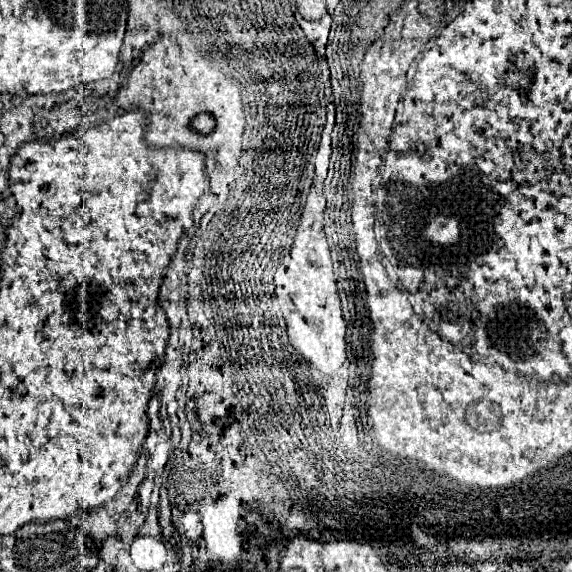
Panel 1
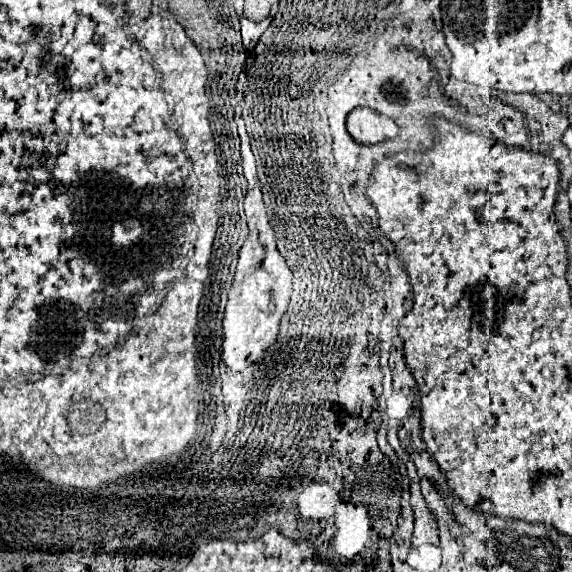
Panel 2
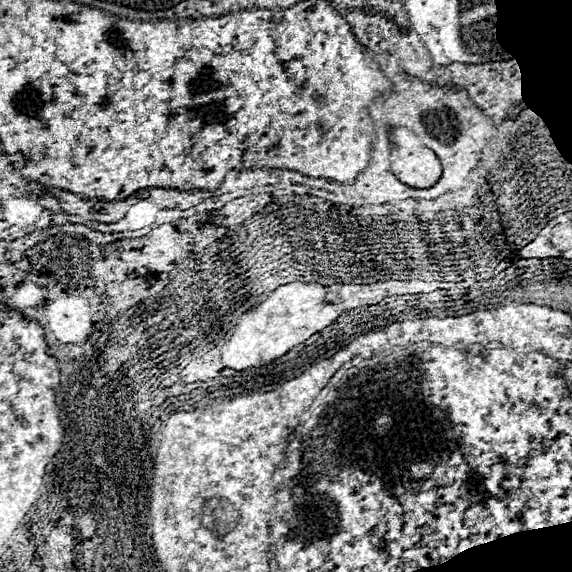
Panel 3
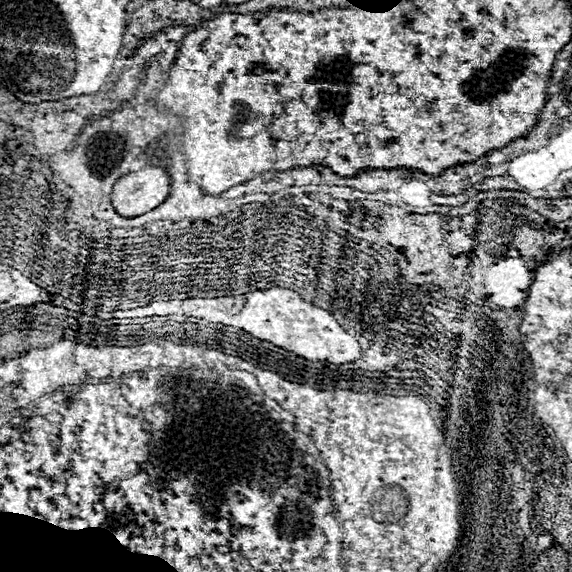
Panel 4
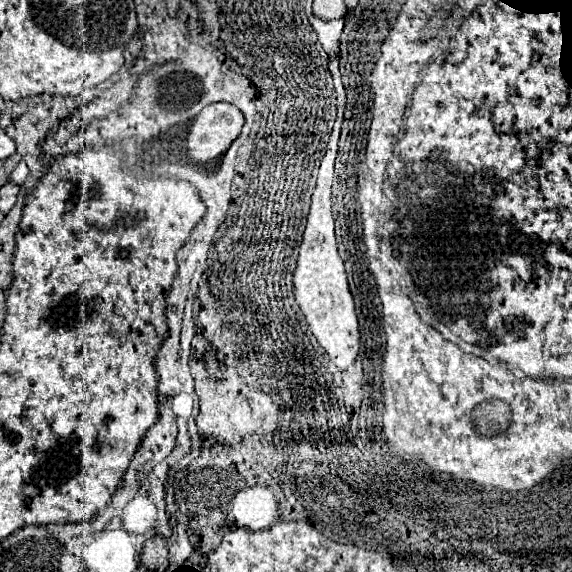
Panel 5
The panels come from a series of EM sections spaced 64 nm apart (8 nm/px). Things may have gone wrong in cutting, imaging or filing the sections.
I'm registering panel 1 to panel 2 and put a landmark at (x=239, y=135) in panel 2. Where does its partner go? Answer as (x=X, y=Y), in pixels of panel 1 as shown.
(x=332, y=135)

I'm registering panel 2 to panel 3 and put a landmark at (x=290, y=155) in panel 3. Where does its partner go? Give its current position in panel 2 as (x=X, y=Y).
(x=409, y=245)

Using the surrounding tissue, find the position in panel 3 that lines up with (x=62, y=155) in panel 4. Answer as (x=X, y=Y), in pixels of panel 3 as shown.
(x=485, y=121)

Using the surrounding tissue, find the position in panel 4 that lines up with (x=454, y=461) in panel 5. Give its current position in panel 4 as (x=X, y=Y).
(x=437, y=475)

